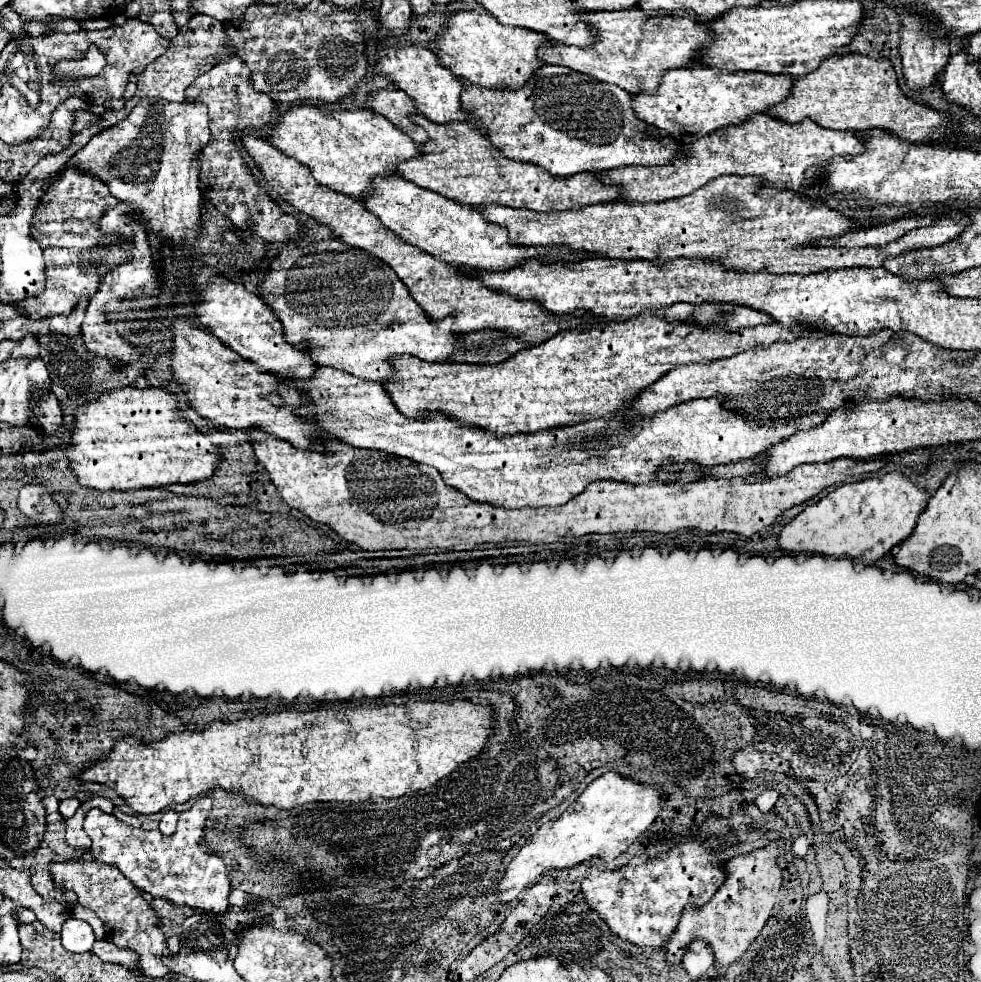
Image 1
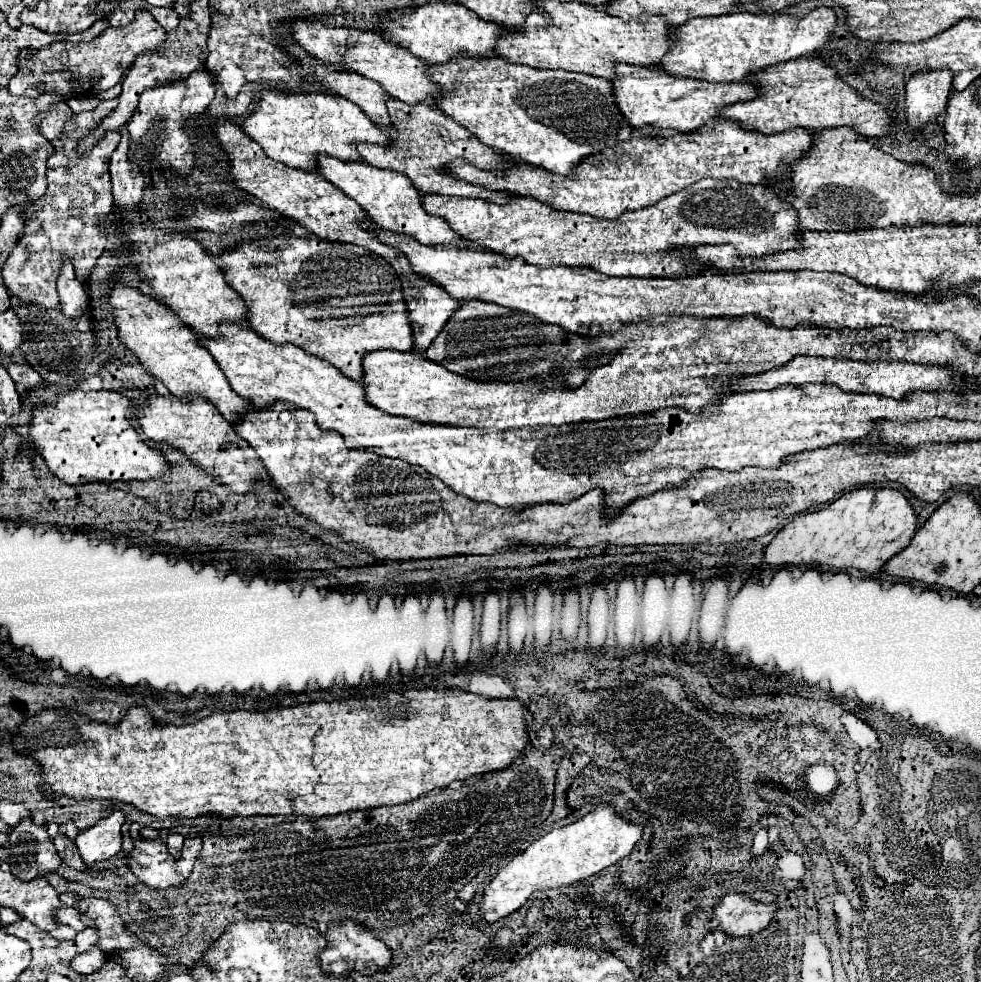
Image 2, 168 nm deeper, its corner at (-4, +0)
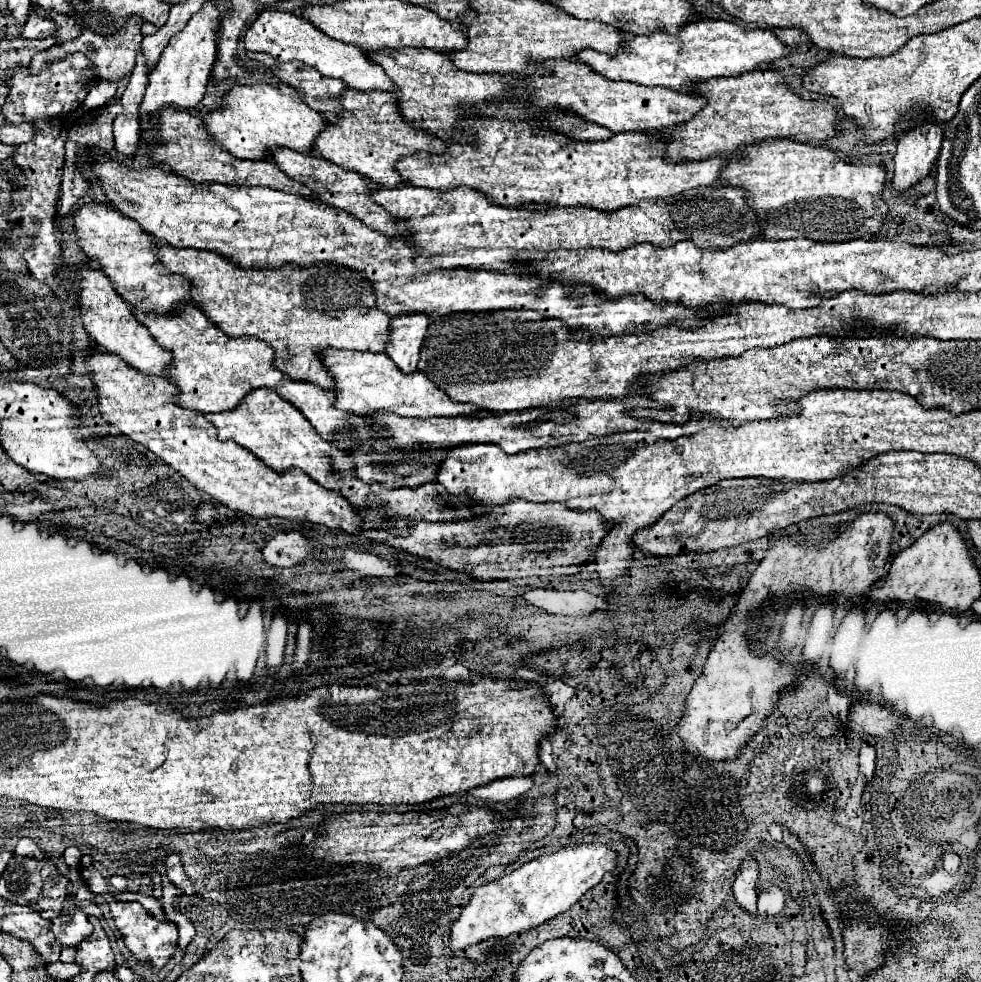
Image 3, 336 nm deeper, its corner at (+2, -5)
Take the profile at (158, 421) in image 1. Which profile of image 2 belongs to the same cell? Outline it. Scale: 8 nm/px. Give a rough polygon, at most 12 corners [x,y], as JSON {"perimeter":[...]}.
{"perimeter":[[71,391],[29,437],[69,485],[171,471],[137,437],[135,399]]}

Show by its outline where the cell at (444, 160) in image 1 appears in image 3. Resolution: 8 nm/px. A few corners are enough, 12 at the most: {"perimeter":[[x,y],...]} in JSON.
{"perimeter":[[345,88],[343,114],[311,156],[401,188],[411,152],[445,150],[413,130],[391,92]]}

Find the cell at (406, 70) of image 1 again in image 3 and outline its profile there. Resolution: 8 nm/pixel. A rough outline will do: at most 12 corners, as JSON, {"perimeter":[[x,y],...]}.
{"perimeter":[[263,10],[245,48],[299,60],[349,88],[393,92],[361,48]]}

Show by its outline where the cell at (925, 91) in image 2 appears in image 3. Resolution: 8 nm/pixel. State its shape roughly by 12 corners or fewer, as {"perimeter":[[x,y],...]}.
{"perimeter":[[941,124],[901,136],[891,190],[903,194],[931,174]]}

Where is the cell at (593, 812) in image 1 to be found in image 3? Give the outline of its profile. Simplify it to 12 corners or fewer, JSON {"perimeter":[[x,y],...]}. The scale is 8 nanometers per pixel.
{"perimeter":[[603,844],[567,846],[477,888],[451,950],[527,932],[615,868]]}

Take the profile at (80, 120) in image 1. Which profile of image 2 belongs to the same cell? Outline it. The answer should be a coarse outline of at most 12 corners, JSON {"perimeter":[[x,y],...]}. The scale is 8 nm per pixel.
{"perimeter":[[67,103],[51,109],[39,125],[49,141],[65,133],[65,123],[73,119]]}

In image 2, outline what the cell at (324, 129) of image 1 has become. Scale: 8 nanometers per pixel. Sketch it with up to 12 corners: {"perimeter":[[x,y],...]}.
{"perimeter":[[263,89],[241,123],[271,159],[319,173],[389,135],[343,97]]}

